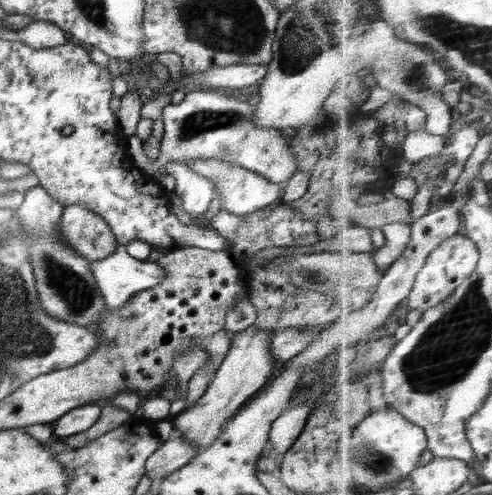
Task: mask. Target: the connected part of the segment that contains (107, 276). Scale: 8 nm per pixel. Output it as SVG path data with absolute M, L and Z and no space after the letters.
M120 243L116 245L111 257L91 262L90 268L96 286L102 293L102 298L109 311L120 310L120 306L127 304L133 294L160 284L160 281L164 280L165 274L162 266L157 262L144 262L129 256L126 247Z

